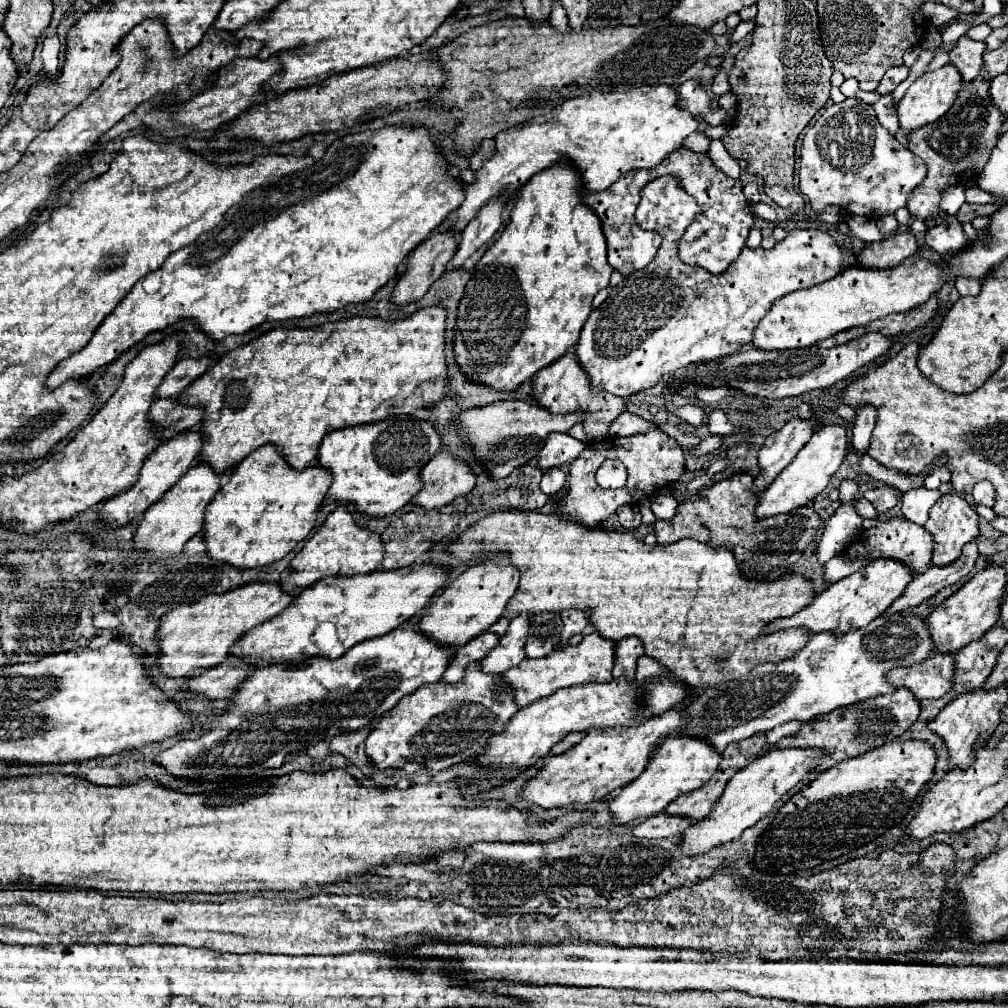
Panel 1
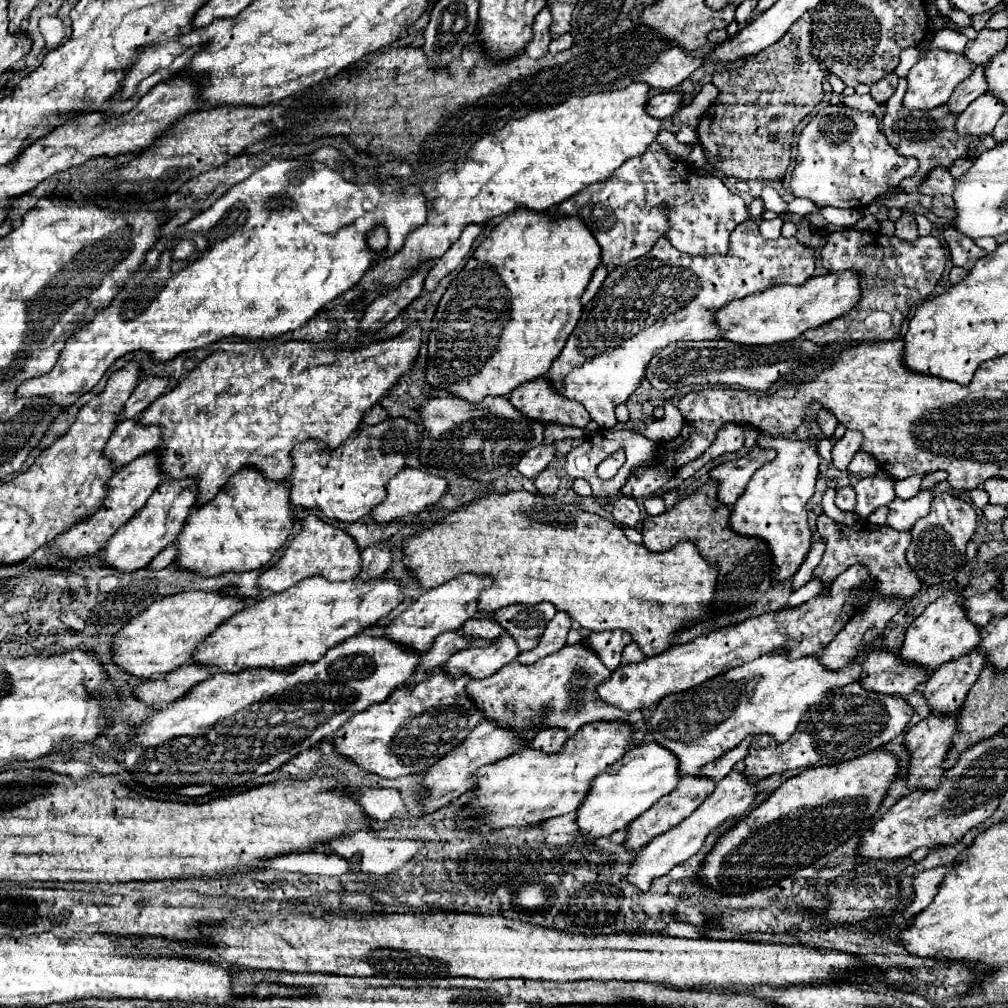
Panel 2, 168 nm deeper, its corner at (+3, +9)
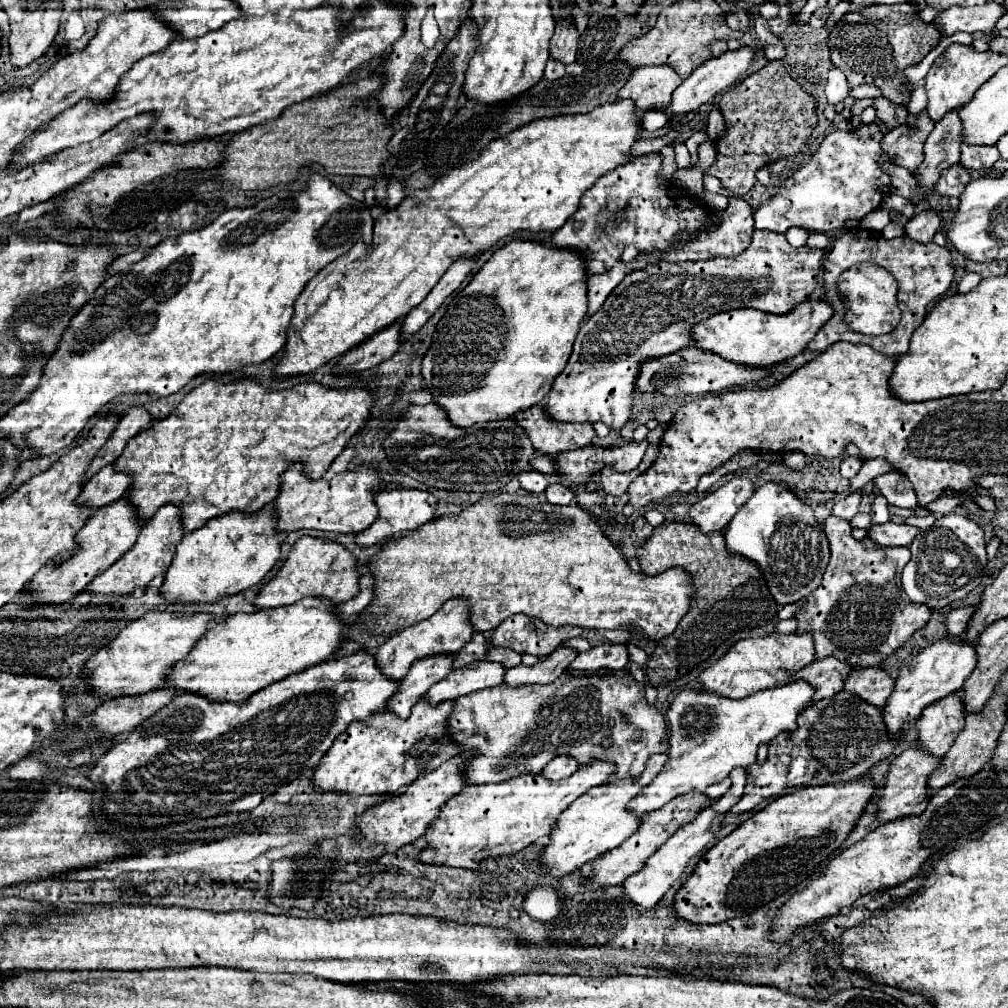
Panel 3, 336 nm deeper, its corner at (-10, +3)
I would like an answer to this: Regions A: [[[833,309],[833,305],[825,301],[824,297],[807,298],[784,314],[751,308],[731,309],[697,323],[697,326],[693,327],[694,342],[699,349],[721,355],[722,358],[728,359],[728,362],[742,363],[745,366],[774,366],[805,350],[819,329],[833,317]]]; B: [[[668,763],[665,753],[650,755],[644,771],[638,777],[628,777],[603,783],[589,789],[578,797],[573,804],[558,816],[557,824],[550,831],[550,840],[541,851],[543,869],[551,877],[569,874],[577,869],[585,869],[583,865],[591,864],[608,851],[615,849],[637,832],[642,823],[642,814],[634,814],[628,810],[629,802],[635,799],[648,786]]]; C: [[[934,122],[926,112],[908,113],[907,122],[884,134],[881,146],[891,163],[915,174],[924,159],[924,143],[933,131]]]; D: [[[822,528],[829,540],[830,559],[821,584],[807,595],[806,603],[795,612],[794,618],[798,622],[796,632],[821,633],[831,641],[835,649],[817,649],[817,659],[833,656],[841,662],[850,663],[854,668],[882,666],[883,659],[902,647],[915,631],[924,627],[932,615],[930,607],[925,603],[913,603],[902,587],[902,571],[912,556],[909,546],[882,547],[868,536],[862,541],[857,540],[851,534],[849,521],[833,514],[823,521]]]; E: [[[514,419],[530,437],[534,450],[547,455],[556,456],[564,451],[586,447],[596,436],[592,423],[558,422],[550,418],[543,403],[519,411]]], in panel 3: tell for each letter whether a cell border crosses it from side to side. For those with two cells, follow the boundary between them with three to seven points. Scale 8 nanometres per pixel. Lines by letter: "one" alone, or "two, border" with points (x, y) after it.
A: one
B: one
C: one
D: one
E: one

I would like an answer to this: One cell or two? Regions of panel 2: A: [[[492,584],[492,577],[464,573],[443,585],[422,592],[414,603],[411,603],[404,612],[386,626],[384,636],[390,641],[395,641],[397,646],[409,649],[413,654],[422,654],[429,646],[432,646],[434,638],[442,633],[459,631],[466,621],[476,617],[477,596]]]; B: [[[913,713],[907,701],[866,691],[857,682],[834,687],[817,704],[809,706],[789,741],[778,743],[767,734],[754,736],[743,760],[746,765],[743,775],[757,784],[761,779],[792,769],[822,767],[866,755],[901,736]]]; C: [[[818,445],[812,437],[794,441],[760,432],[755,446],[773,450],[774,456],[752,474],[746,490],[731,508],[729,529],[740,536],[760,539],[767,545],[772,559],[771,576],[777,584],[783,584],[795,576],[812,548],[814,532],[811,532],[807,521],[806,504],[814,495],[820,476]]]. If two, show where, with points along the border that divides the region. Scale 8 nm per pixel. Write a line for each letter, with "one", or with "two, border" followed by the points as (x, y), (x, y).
A: one
B: one
C: one

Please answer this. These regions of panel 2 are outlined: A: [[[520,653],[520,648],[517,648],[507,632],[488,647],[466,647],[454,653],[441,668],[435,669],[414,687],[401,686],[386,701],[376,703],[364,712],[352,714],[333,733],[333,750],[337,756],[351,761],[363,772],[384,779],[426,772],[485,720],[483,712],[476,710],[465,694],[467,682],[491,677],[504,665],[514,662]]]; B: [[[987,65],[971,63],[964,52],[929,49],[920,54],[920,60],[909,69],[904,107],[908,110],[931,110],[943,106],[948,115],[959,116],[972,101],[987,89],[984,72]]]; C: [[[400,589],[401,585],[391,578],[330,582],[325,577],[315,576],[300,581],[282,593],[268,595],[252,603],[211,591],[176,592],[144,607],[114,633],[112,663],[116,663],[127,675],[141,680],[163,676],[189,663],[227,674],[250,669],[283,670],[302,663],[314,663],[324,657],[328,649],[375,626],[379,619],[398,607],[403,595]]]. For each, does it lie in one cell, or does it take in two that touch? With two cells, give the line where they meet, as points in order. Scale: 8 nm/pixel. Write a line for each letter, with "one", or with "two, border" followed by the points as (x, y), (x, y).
A: two, border (442, 668), (447, 675), (453, 678), (466, 675), (471, 679)
B: two, border (976, 66), (952, 91), (944, 102), (944, 106)
C: two, border (246, 603), (240, 610), (224, 620), (195, 649), (190, 662)

